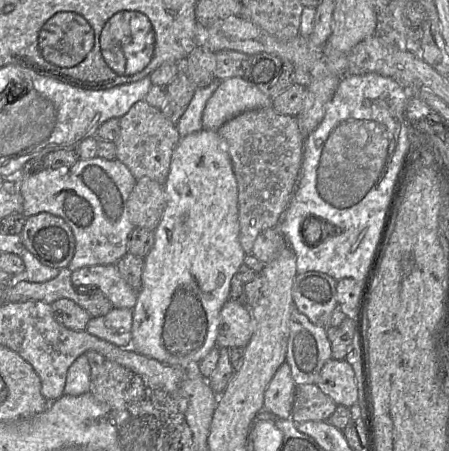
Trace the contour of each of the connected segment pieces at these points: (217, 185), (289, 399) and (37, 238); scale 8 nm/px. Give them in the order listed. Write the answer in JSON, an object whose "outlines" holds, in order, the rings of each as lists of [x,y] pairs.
{"outlines":[[[[202,129],[180,139],[173,151],[169,174],[164,182],[166,193],[166,206],[162,217],[154,230],[154,243],[148,254],[144,257],[142,273],[142,286],[138,292],[137,302],[133,307],[132,341],[131,348],[148,358],[160,363],[186,368],[190,363],[199,363],[214,347],[217,346],[220,311],[224,303],[230,299],[230,283],[238,268],[244,263],[245,252],[241,246],[238,218],[238,186],[234,174],[231,158],[226,144],[216,130]]],[[[284,362],[277,369],[265,390],[263,410],[281,419],[290,418],[296,386],[291,376],[290,366],[287,362]]],[[[51,213],[28,217],[20,235],[26,249],[49,267],[67,267],[75,254],[71,228],[64,219]]]]}

